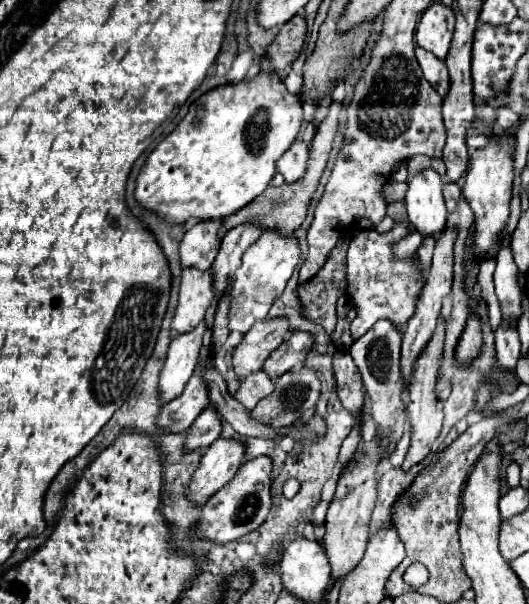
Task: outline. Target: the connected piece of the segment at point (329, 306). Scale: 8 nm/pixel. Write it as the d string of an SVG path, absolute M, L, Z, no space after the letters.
M340 239L332 253L328 255L328 261L324 267L298 287L300 301L304 305L304 315L316 323L320 323L328 333L336 327L336 299L346 293L348 281L344 281L346 265L344 257L348 251L348 239Z

